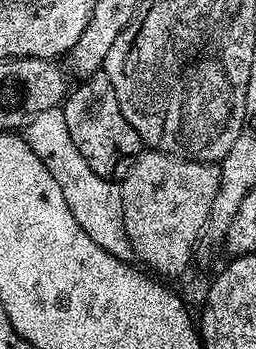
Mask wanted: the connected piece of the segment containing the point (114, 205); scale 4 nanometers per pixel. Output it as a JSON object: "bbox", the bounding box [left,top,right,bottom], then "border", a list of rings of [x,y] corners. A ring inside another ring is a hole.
{"bbox":[23,107,133,260],"border":[[[61,107],[43,109],[33,116],[23,128],[23,137],[31,149],[35,149],[35,157],[47,165],[47,173],[55,177],[59,189],[63,189],[63,198],[71,213],[75,213],[75,221],[99,245],[99,249],[107,249],[115,257],[128,260],[133,250],[127,237],[127,229],[123,225],[123,197],[121,188],[114,180],[99,177],[87,161],[83,161],[83,153],[75,149],[75,141],[71,141],[71,132],[67,129],[67,117]]]}

